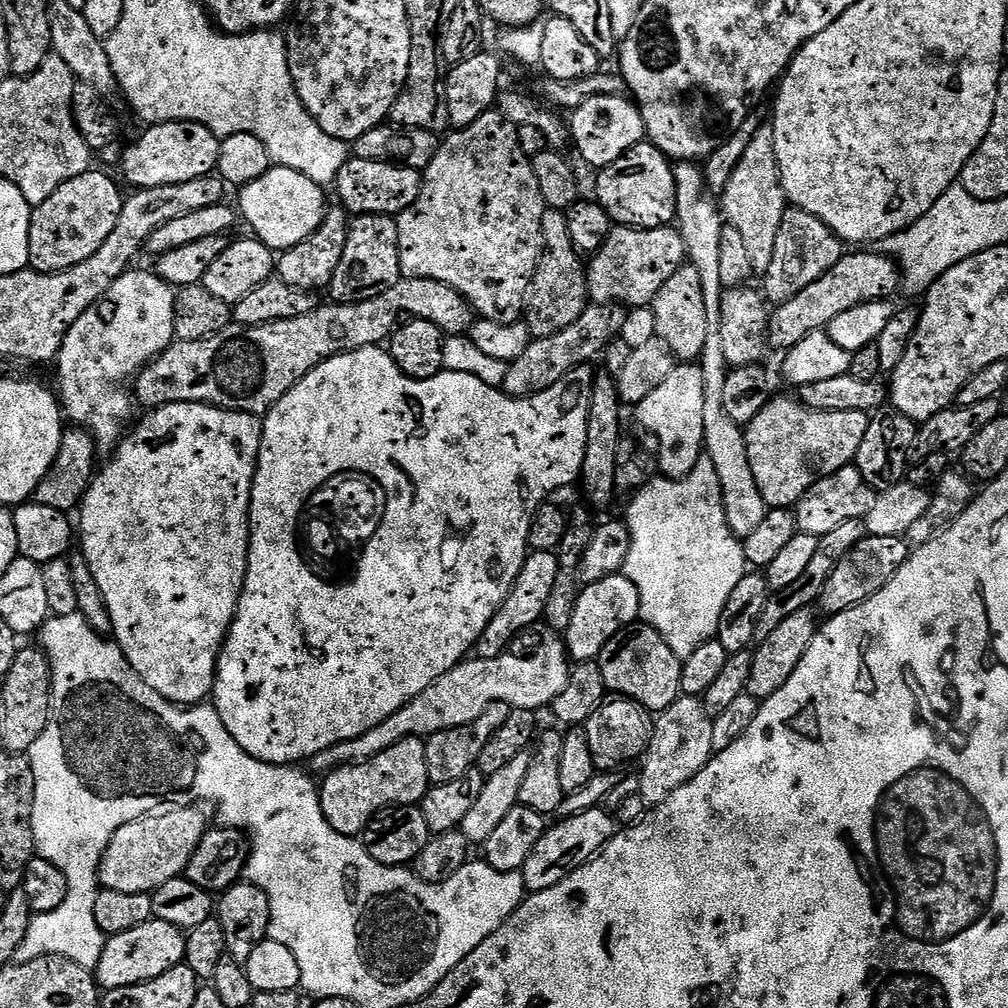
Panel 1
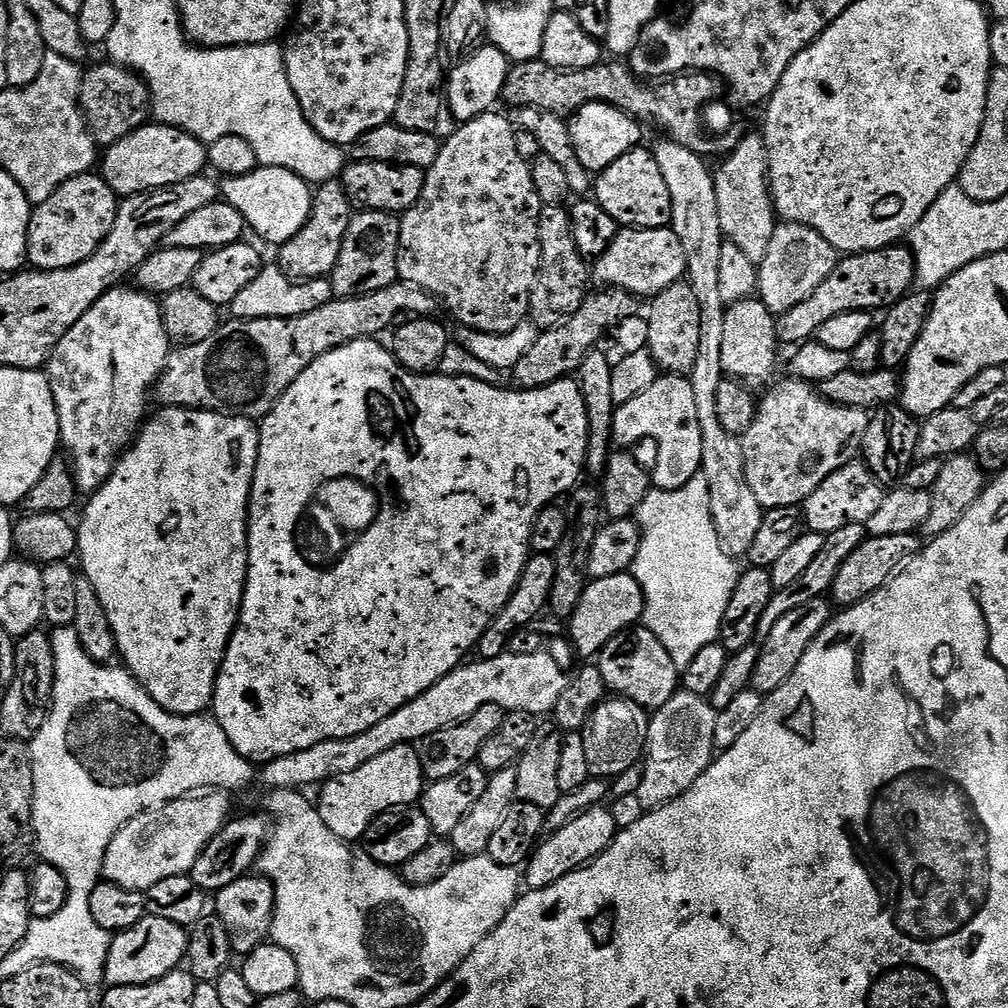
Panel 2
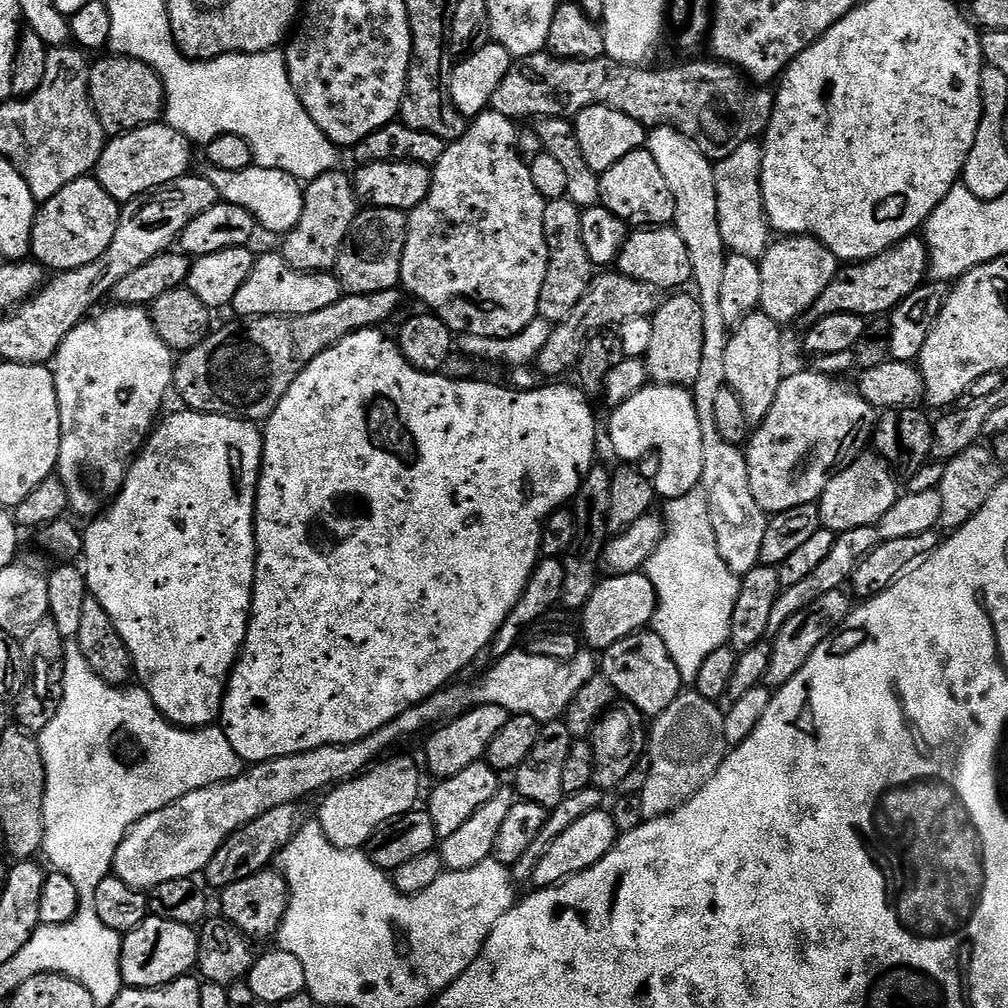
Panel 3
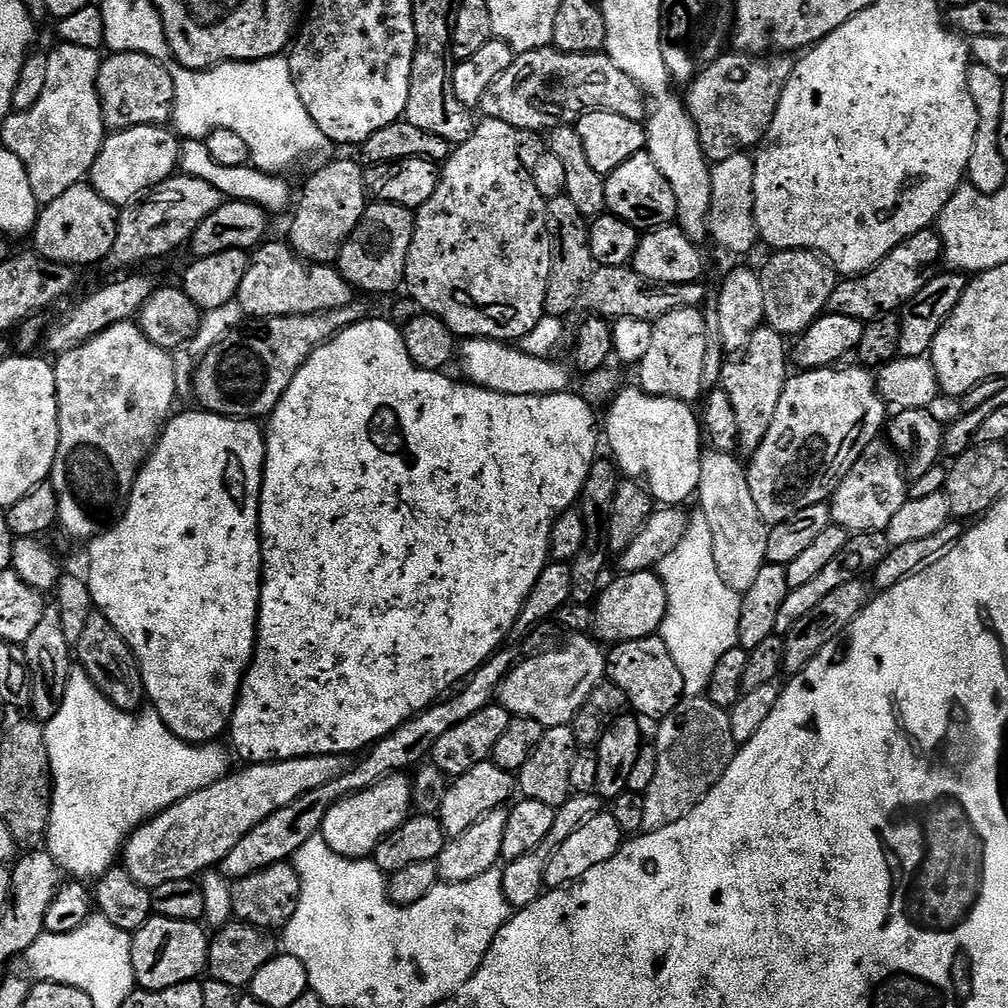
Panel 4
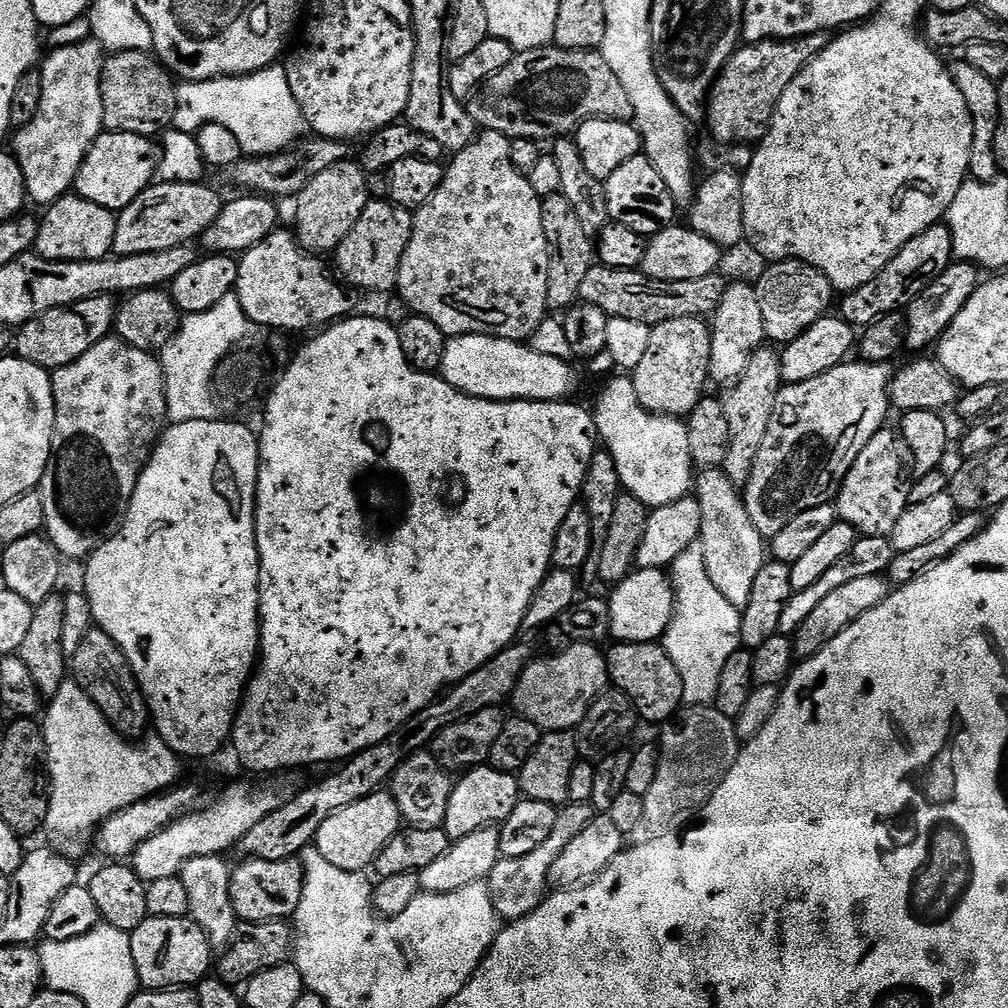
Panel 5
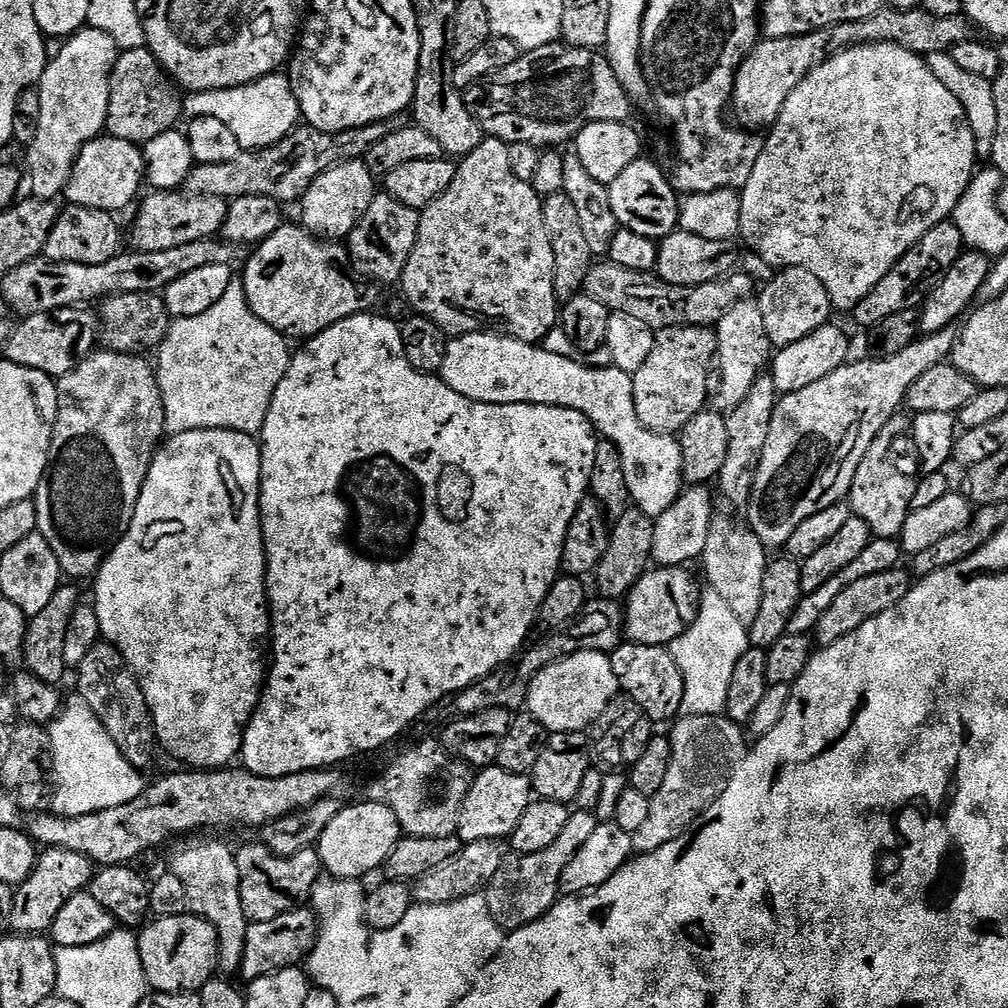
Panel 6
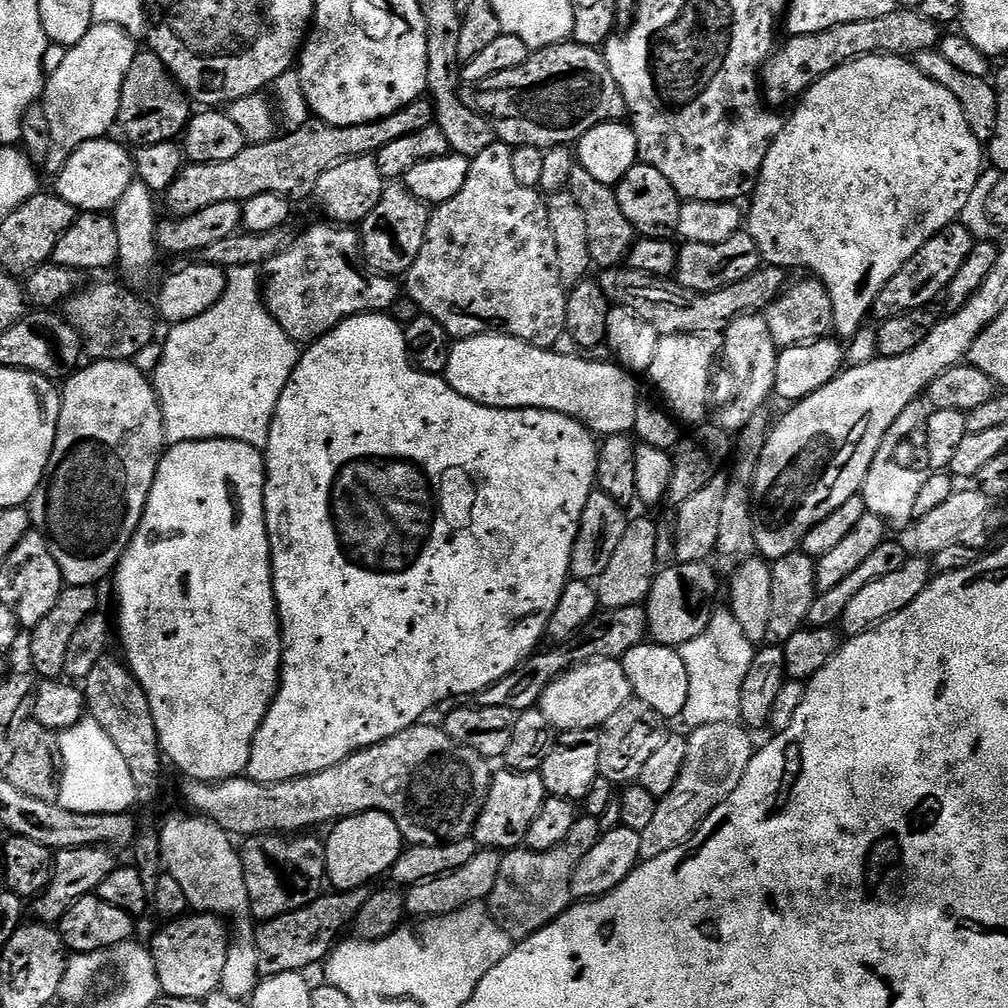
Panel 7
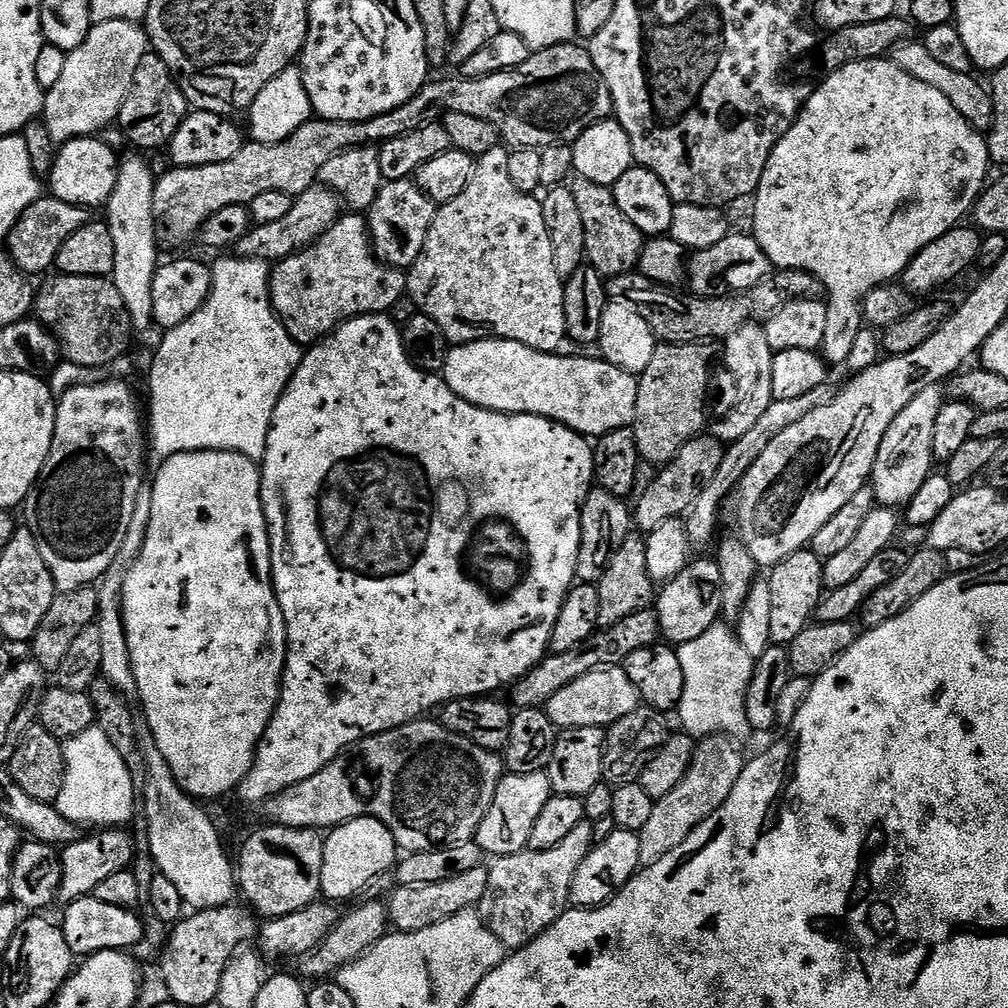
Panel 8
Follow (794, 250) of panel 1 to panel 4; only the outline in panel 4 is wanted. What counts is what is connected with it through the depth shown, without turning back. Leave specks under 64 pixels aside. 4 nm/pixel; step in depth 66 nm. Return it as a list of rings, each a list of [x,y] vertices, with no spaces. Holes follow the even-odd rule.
[[[797,250],[777,251],[772,254],[765,268],[759,269],[762,282],[762,298],[766,301],[764,319],[767,327],[773,328],[785,338],[795,338],[806,331],[818,317],[825,315],[830,294],[838,283],[833,265],[815,252]]]

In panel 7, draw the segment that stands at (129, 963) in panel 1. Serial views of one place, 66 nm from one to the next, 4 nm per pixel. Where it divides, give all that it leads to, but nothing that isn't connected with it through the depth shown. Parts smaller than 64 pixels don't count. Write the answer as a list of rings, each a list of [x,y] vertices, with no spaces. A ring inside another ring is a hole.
[[[188,914],[163,926],[150,943],[159,991],[164,996],[204,1001],[220,987],[222,962],[226,962],[230,939],[225,921],[207,914]]]

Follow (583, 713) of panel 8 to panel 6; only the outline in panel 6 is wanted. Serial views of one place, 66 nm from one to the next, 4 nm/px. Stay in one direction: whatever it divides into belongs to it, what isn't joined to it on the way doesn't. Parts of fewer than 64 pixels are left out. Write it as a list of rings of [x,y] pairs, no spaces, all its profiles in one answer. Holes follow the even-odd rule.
[[[575,652],[546,666],[530,682],[526,705],[527,715],[538,718],[549,732],[584,732],[621,695],[620,683],[614,674],[612,657],[606,652]]]

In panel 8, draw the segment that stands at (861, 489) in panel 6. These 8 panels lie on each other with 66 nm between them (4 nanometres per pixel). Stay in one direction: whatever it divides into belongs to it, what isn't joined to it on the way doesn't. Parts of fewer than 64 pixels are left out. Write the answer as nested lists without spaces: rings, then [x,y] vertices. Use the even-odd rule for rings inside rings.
[[[943,387],[927,388],[900,411],[894,422],[890,422],[890,430],[886,430],[882,446],[878,446],[870,477],[870,486],[876,495],[877,505],[903,509],[912,501],[914,494],[918,494],[922,482],[933,475],[934,418],[938,418],[938,410],[942,410],[944,403],[946,392]]]

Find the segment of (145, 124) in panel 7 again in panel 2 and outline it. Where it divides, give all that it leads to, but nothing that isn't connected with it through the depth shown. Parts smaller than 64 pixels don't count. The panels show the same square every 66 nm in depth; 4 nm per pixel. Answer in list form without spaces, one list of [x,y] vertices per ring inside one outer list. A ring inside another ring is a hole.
[[[103,62],[84,72],[80,91],[80,108],[97,145],[117,144],[146,123],[150,116],[150,97],[143,80],[130,68]]]

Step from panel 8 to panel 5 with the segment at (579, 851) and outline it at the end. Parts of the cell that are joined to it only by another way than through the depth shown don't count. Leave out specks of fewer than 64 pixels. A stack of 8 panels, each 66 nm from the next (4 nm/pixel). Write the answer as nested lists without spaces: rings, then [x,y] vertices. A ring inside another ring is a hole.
[[[591,803],[573,804],[559,809],[560,817],[554,824],[554,831],[538,850],[531,854],[525,854],[523,858],[502,858],[494,866],[494,870],[486,881],[490,890],[490,898],[494,902],[494,910],[500,915],[501,921],[511,922],[521,920],[529,916],[534,910],[538,910],[540,903],[546,899],[550,892],[550,877],[554,862],[558,862],[558,856],[590,826],[594,819],[594,809]]]

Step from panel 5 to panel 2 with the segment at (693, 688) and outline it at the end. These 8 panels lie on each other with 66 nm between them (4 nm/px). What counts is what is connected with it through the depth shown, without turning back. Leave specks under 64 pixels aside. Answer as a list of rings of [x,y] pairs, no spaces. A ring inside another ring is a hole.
[[[702,474],[690,478],[690,482],[678,490],[662,490],[661,488],[656,488],[646,498],[646,502],[642,502],[642,506],[636,511],[634,519],[640,526],[640,549],[630,572],[631,575],[635,576],[644,591],[644,615],[642,620],[648,629],[656,635],[658,642],[662,642],[662,646],[666,646],[666,650],[670,654],[670,658],[677,670],[683,670],[694,662],[694,658],[697,657],[700,650],[719,641],[720,631],[722,630],[722,618],[726,614],[726,606],[730,606],[730,598],[734,594],[734,586],[738,582],[741,569],[739,567],[736,568],[737,561],[724,549],[724,544],[718,536],[718,530],[714,526],[712,511],[710,510],[710,482]]]

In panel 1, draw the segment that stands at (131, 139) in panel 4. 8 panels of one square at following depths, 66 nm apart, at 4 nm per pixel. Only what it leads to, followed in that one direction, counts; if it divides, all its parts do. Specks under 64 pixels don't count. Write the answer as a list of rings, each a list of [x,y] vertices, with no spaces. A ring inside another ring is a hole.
[[[175,120],[165,124],[153,124],[143,129],[145,132],[124,152],[120,168],[124,171],[125,185],[133,184],[133,189],[174,186],[182,182],[194,182],[194,178],[210,176],[216,172],[220,153],[221,137],[198,122]]]

